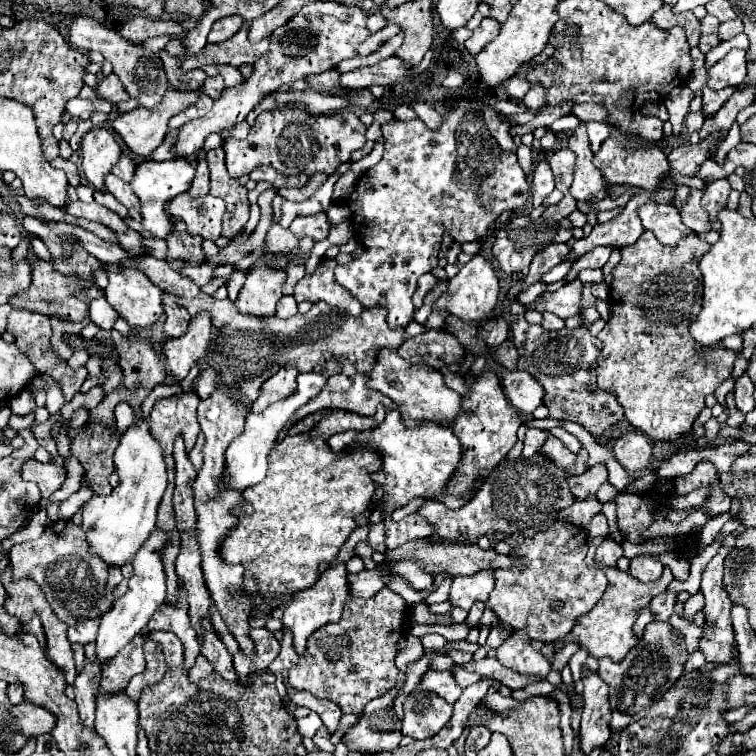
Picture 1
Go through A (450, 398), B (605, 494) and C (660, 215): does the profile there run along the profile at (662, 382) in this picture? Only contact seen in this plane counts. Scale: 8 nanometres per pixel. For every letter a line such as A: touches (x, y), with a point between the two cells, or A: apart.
A: apart
B: apart
C: touches (664, 243)

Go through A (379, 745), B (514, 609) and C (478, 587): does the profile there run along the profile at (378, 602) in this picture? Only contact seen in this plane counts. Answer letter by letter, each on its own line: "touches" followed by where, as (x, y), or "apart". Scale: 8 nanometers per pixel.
A: touches (376, 697)
B: apart
C: apart

